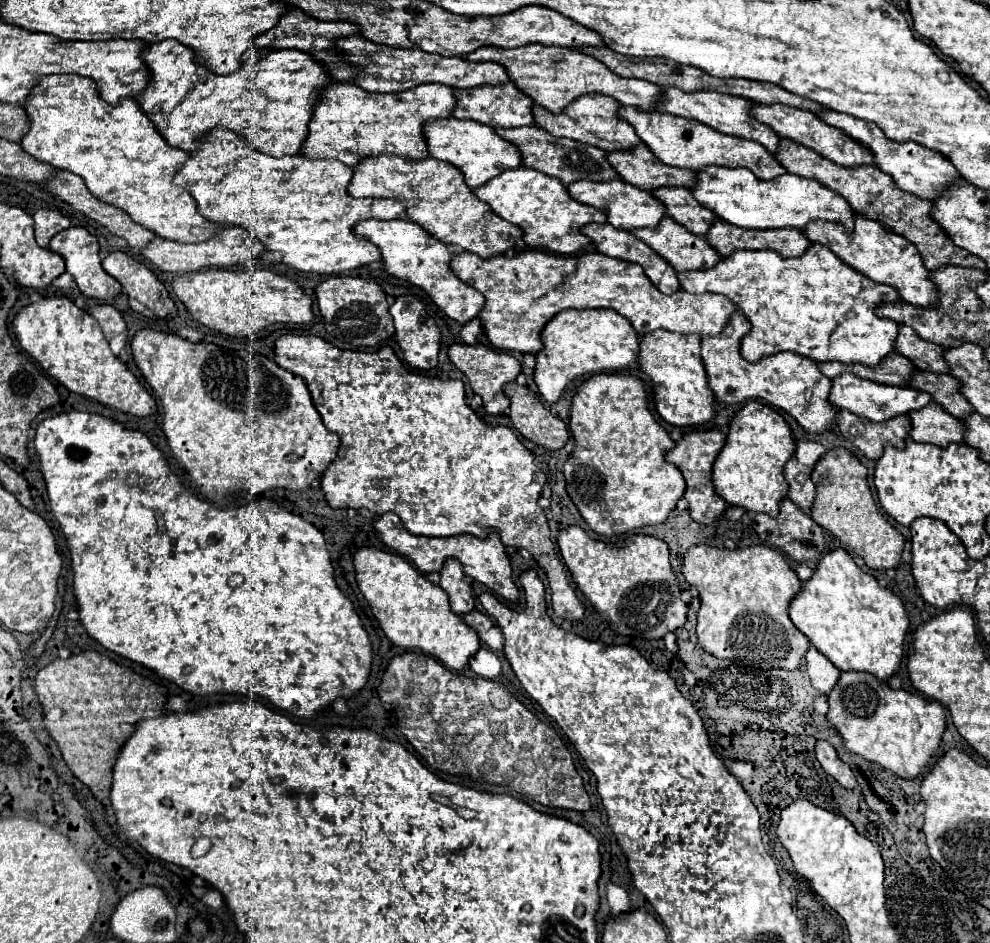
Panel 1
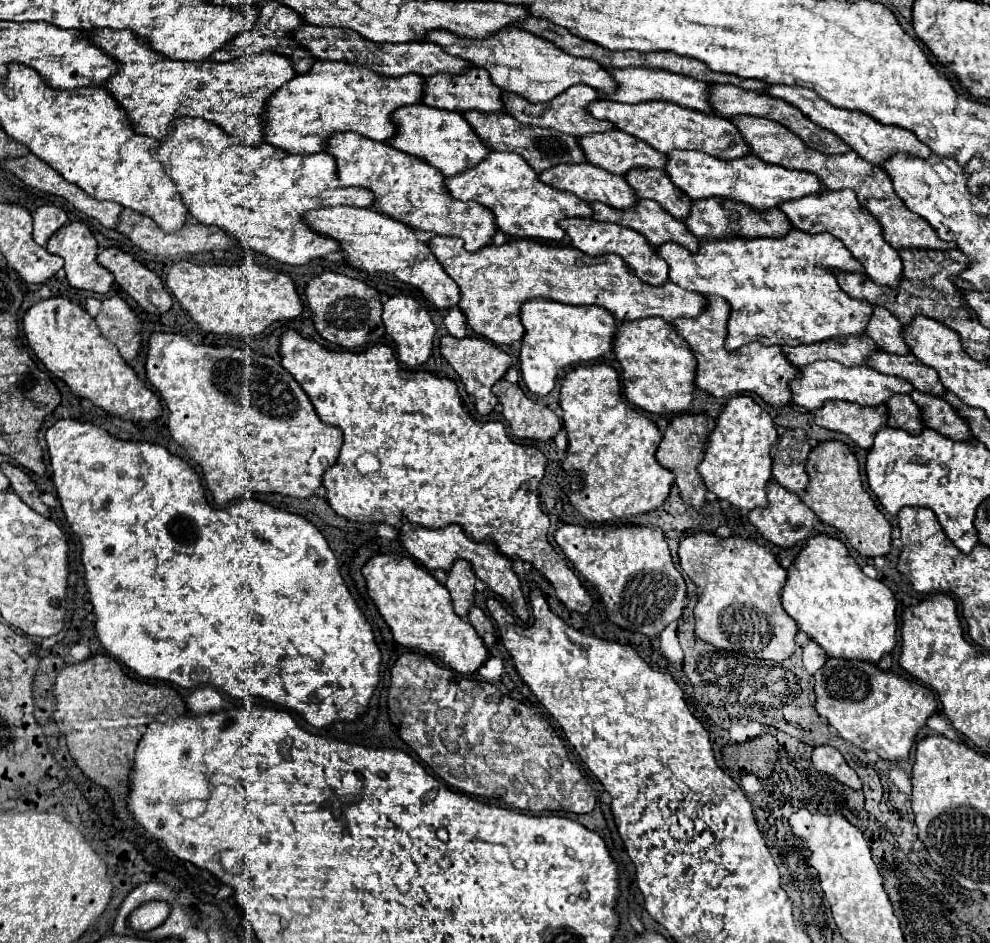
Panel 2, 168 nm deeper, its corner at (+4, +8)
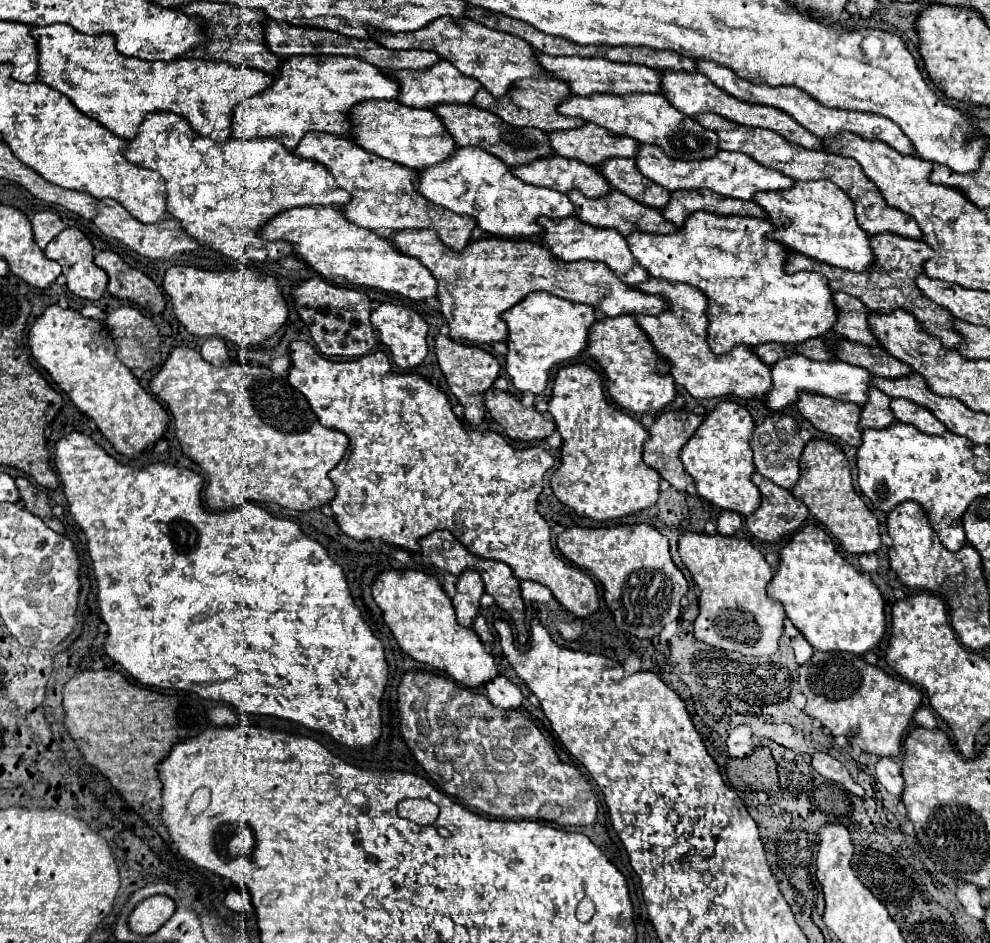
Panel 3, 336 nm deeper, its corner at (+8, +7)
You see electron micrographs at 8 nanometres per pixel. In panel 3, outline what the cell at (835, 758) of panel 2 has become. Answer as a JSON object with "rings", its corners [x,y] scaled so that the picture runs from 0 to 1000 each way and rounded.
{"rings":[[[824,797],[824,800],[820,802],[820,812],[822,812],[822,817],[824,817],[828,823],[832,823],[832,825],[844,829],[844,831],[851,831],[857,840],[873,846],[871,834],[867,834],[867,831],[861,827],[859,819],[857,819],[846,806],[842,806],[840,802],[830,800],[830,797]]]}

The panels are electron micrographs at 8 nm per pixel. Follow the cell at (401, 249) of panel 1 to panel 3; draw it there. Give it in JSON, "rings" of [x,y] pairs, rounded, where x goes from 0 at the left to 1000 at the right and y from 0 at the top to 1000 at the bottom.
{"rings":[[[303,218],[287,223],[263,242],[267,255],[287,255],[295,259],[297,269],[317,284],[329,297],[349,303],[374,303],[400,310],[414,318],[430,318],[440,314],[440,297],[420,274],[412,274],[396,263],[390,252],[380,250],[376,244],[354,238],[341,221],[335,218]]]}

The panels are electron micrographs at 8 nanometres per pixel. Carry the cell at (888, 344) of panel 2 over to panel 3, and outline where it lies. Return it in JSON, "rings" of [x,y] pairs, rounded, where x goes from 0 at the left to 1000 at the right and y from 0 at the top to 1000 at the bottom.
{"rings":[[[842,310],[840,320],[846,329],[846,339],[840,346],[844,354],[853,356],[855,361],[873,365],[873,367],[887,365],[887,361],[881,356],[877,348],[877,327],[873,327],[865,316],[853,314],[853,310]]]}

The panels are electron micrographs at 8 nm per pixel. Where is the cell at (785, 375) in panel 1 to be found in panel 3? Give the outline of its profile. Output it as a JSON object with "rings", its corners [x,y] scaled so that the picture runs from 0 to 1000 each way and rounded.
{"rings":[[[655,293],[653,299],[638,303],[651,312],[665,312],[673,318],[675,327],[665,335],[651,335],[642,333],[644,346],[653,352],[655,361],[659,363],[663,375],[677,388],[677,397],[683,407],[691,409],[695,418],[703,424],[725,422],[725,420],[745,420],[745,422],[768,422],[780,409],[778,403],[778,388],[770,386],[766,378],[752,367],[739,369],[737,373],[723,378],[717,373],[713,365],[715,354],[715,318],[713,314],[695,301],[687,299],[673,299]]]}

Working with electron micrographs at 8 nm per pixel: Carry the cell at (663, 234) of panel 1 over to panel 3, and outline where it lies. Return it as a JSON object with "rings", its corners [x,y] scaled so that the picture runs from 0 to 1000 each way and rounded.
{"rings":[[[578,201],[578,204],[574,204],[574,210],[576,210],[576,214],[580,216],[580,229],[584,229],[584,233],[590,233],[592,238],[602,240],[602,242],[620,242],[620,244],[624,244],[628,250],[634,250],[636,246],[679,248],[679,246],[685,244],[681,238],[675,238],[675,235],[669,231],[667,223],[657,221],[657,218],[651,218],[651,216],[644,216],[642,212],[636,212],[634,208],[630,208],[628,204],[622,204],[622,201],[616,201],[612,208],[608,208],[608,210],[604,210],[604,212],[592,210],[588,204]]]}

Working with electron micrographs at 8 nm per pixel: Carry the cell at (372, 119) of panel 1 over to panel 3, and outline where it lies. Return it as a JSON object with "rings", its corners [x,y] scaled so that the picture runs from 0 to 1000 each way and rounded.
{"rings":[[[293,59],[287,62],[281,70],[281,78],[277,81],[275,89],[261,98],[259,102],[242,108],[238,112],[234,125],[234,142],[242,148],[251,146],[277,146],[287,153],[291,159],[297,159],[305,144],[313,138],[319,140],[333,140],[341,144],[354,146],[354,127],[352,119],[356,112],[368,106],[396,106],[402,102],[402,89],[392,81],[384,78],[384,74],[376,68],[370,68],[358,59]]]}

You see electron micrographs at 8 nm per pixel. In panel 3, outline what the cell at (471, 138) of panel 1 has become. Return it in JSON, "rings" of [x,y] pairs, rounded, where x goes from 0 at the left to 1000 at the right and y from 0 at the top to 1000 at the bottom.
{"rings":[[[370,106],[360,110],[360,115],[356,115],[354,119],[356,148],[364,157],[416,180],[446,172],[461,159],[457,144],[451,140],[444,125],[436,121],[436,117],[412,115],[402,110],[400,106]]]}

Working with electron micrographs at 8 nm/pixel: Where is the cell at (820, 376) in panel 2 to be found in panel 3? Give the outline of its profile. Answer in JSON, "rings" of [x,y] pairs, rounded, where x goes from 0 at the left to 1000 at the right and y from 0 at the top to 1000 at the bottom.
{"rings":[[[800,375],[800,378],[786,382],[778,394],[780,394],[780,414],[776,414],[772,420],[772,426],[778,435],[790,435],[790,433],[802,428],[806,424],[808,416],[832,418],[832,420],[838,420],[844,424],[855,424],[855,426],[863,426],[863,428],[871,431],[877,422],[875,418],[877,418],[879,403],[881,403],[881,397],[869,388],[859,388],[848,382],[824,384],[810,375]]]}

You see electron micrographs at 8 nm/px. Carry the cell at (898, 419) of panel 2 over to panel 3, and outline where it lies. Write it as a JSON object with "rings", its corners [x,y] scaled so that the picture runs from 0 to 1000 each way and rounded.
{"rings":[[[887,411],[877,414],[877,424],[871,431],[871,439],[869,439],[869,456],[873,454],[895,454],[897,450],[901,450],[905,443],[901,441],[899,435],[899,422],[893,420],[893,416],[889,416]]]}

